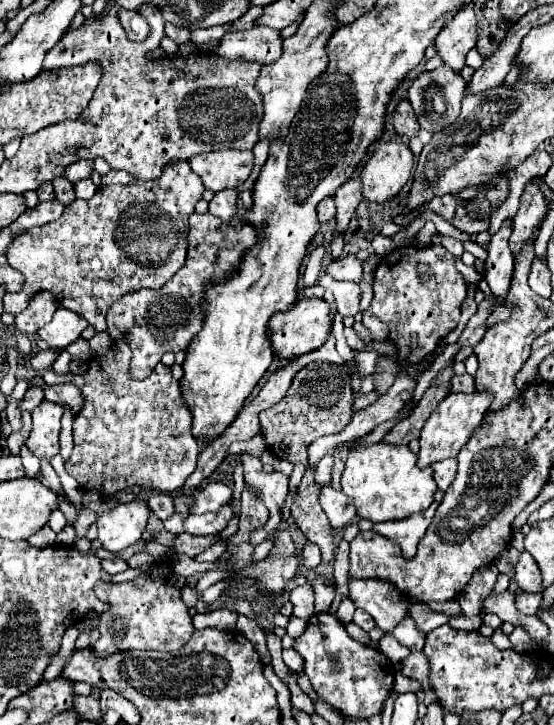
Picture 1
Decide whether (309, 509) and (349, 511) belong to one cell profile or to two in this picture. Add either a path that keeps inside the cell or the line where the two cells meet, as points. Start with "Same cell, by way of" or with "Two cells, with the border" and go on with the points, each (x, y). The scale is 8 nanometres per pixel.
Two cells, with the border (322, 487), (318, 497), (318, 503), (321, 505), (323, 512), (325, 512), (325, 514), (327, 515), (327, 518), (331, 523), (332, 529), (335, 531)

